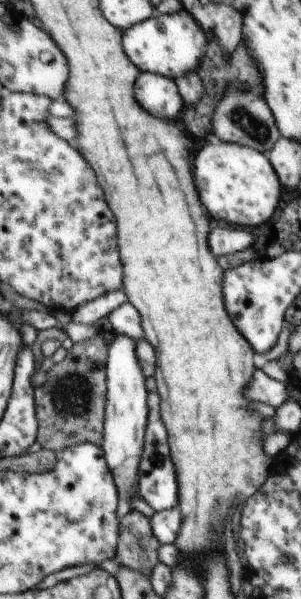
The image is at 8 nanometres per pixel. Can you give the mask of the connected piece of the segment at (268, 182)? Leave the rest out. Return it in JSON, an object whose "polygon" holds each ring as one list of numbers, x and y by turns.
{"polygon":[[222,141,208,142,196,156,194,182,200,190,200,202,210,212,211,219,224,220,234,226,260,226,272,218,281,200,283,184,280,182,270,159,255,148]]}

